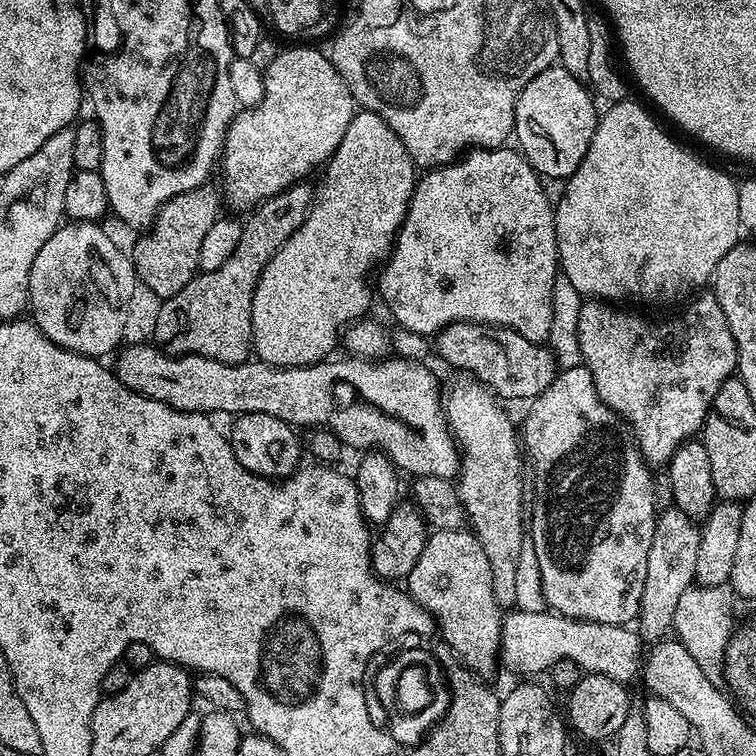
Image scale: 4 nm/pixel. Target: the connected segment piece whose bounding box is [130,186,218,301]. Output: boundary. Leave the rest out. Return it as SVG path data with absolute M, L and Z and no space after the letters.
M201 186L192 192L183 192L170 202L166 202L158 210L151 228L143 233L144 236L133 248L130 248L132 265L136 267L139 283L144 284L160 296L161 301L169 300L186 282L190 282L198 274L198 250L210 226L218 219L216 212L216 196L211 187Z

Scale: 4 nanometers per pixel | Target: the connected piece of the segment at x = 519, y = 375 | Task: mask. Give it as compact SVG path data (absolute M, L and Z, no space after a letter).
M458 322L451 324L436 333L434 337L436 352L452 368L461 368L461 373L480 381L486 388L492 389L493 393L501 401L524 400L531 402L536 397L541 396L554 382L558 371L558 363L552 357L552 352L548 349L547 343L535 344L530 342L530 338L522 338L513 328L497 328L495 324L471 324L470 322Z

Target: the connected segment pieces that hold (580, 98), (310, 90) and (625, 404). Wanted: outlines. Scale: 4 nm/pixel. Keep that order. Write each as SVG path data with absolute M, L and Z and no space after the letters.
M561 66L542 70L542 74L526 82L516 103L514 140L541 177L564 182L578 170L582 158L586 158L586 150L590 150L590 140L594 138L598 119L595 103L589 85L568 74Z
M288 48L277 51L274 62L263 69L264 97L251 110L237 111L224 139L224 151L218 161L224 171L224 196L232 208L255 209L263 200L277 196L291 184L309 179L308 175L319 164L327 165L332 155L340 150L342 134L356 118L358 105L350 94L342 74L334 70L327 55L316 48Z
M697 295L692 305L681 314L677 320L647 320L644 316L635 316L632 312L623 312L623 307L613 306L611 303L588 298L583 301L584 305L580 308L580 313L576 316L576 344L580 347L580 356L583 367L590 370L594 378L596 393L600 395L600 401L606 406L610 406L616 411L616 415L632 429L636 444L640 448L640 455L644 457L649 465L660 466L667 465L678 449L687 444L703 429L704 419L708 416L708 410L712 406L712 400L718 394L722 382L726 382L737 371L740 355L734 342L734 334L730 334L730 326L726 322L726 314L722 314L722 306L718 306L715 295L708 296Z

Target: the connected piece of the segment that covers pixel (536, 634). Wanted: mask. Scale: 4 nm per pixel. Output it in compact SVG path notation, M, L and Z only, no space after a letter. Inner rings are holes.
M550 610L509 611L503 618L500 662L512 672L536 674L549 671L558 661L569 660L585 673L606 674L626 684L638 672L640 650L644 646L639 633L631 627L604 621L576 620Z

